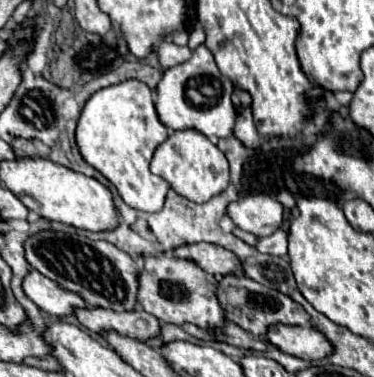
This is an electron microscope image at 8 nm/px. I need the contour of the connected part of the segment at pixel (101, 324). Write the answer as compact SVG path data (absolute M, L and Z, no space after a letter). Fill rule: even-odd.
M141 306L133 312L113 312L105 308L85 308L75 310L75 318L91 332L117 332L127 338L135 338L145 342L149 338L157 338L161 334L161 322L147 314Z

